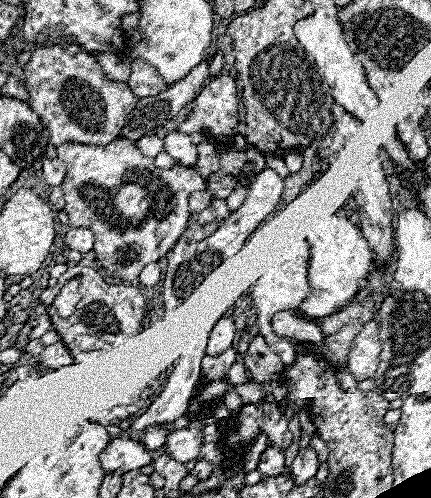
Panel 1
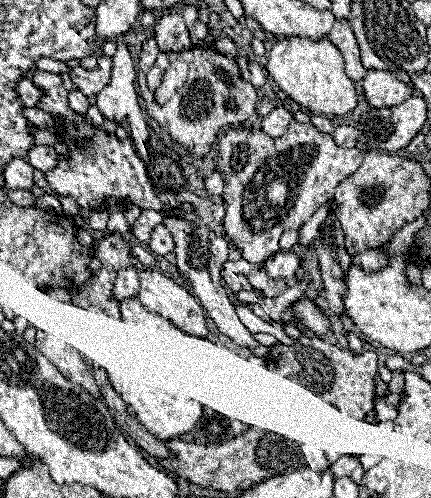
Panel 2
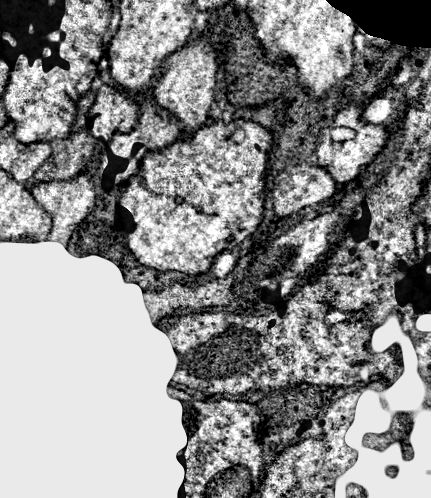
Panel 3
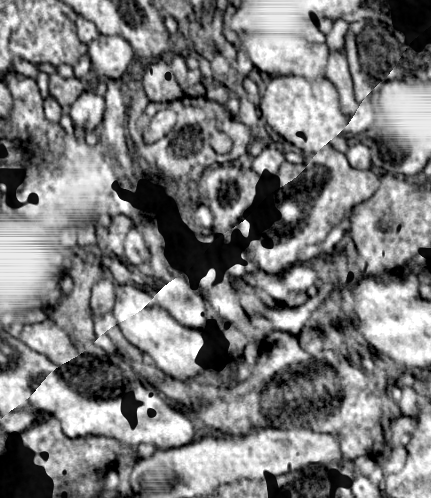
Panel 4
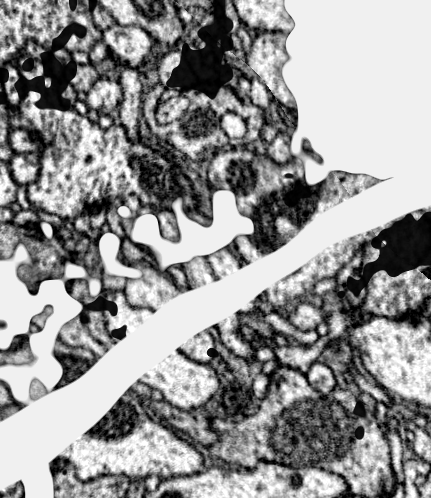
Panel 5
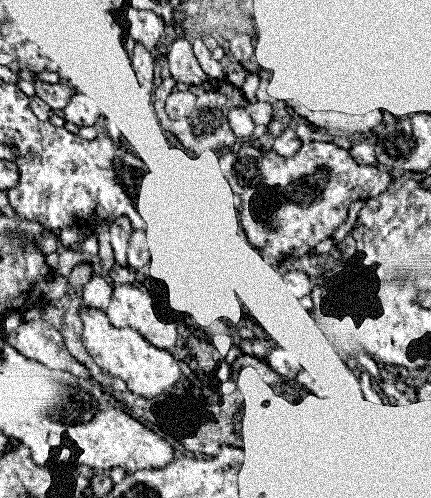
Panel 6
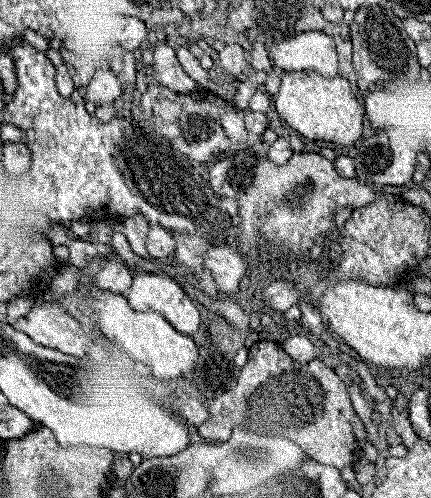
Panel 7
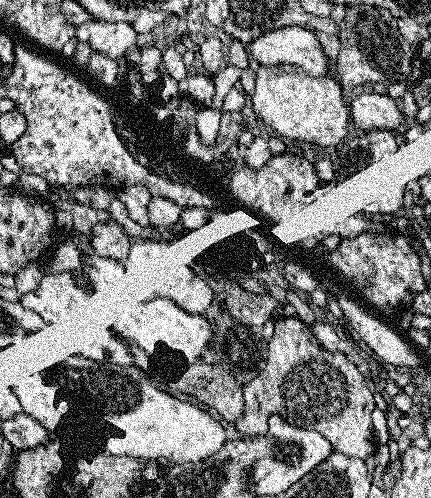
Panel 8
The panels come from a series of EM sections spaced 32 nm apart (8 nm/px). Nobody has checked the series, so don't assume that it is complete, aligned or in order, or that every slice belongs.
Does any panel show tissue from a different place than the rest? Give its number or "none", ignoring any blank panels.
3

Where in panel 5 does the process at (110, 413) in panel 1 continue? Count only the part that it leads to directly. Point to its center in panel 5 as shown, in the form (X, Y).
(198, 133)

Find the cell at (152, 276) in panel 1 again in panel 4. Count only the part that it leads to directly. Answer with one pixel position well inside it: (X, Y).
(204, 216)

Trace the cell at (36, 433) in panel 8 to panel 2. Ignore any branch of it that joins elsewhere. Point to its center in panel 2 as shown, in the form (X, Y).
(2, 468)

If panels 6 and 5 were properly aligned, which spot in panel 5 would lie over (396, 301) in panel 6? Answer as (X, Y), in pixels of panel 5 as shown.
(412, 337)

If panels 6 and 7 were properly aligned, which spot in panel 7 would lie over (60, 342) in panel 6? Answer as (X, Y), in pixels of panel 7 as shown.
(75, 328)

